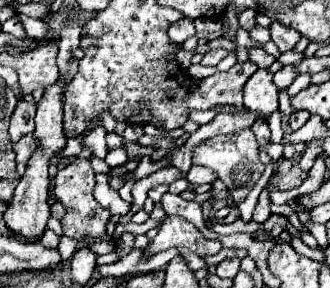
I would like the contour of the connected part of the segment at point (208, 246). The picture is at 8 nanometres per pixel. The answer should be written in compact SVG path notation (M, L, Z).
M169 215L165 223L159 227L157 237L151 241L151 245L145 249L145 255L153 255L159 251L165 251L169 247L187 247L197 255L213 255L221 249L219 241L207 239L193 223L185 221L183 217Z

